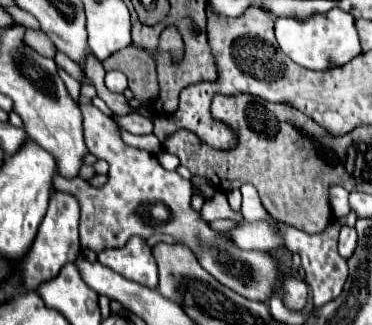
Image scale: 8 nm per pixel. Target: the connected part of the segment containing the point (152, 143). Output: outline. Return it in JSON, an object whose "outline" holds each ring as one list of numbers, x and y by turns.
{"outline":[[120,129,120,133,122,140,127,145,147,150,153,154,159,153,162,149,162,143,156,137,156,135,154,135,154,133,149,135,136,136,124,129]]}

